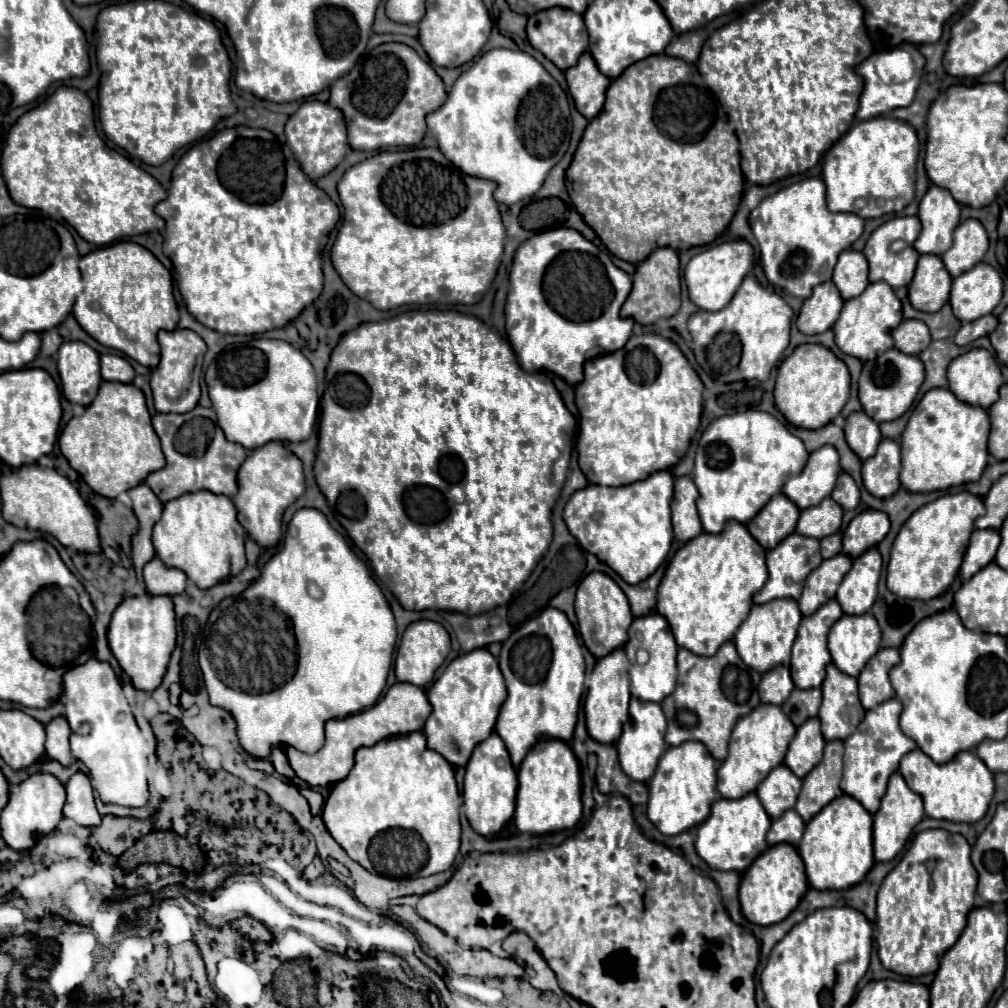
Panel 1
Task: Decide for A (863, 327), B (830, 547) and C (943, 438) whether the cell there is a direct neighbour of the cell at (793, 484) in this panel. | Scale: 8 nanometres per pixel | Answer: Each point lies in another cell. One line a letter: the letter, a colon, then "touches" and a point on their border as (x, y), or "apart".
A: apart
B: apart
C: apart

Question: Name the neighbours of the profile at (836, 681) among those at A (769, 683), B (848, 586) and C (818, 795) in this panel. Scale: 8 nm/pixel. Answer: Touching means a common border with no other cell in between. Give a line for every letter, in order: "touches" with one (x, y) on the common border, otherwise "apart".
A: apart
B: apart
C: touches (835, 739)

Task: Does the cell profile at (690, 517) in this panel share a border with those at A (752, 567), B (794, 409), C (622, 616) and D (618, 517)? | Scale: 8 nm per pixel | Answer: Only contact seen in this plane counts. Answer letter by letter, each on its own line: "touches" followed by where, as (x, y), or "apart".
A: touches (694, 537)
B: apart
C: apart
D: touches (670, 508)

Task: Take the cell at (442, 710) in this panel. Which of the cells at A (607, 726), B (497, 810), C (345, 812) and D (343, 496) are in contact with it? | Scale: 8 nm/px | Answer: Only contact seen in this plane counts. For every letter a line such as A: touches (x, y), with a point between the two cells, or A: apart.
A: apart
B: touches (475, 745)
C: touches (436, 751)
D: apart

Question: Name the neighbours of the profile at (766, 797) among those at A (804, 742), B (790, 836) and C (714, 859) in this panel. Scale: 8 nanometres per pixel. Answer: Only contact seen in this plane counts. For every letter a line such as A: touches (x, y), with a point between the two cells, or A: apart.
A: touches (792, 771)
B: touches (783, 813)
C: touches (762, 806)

